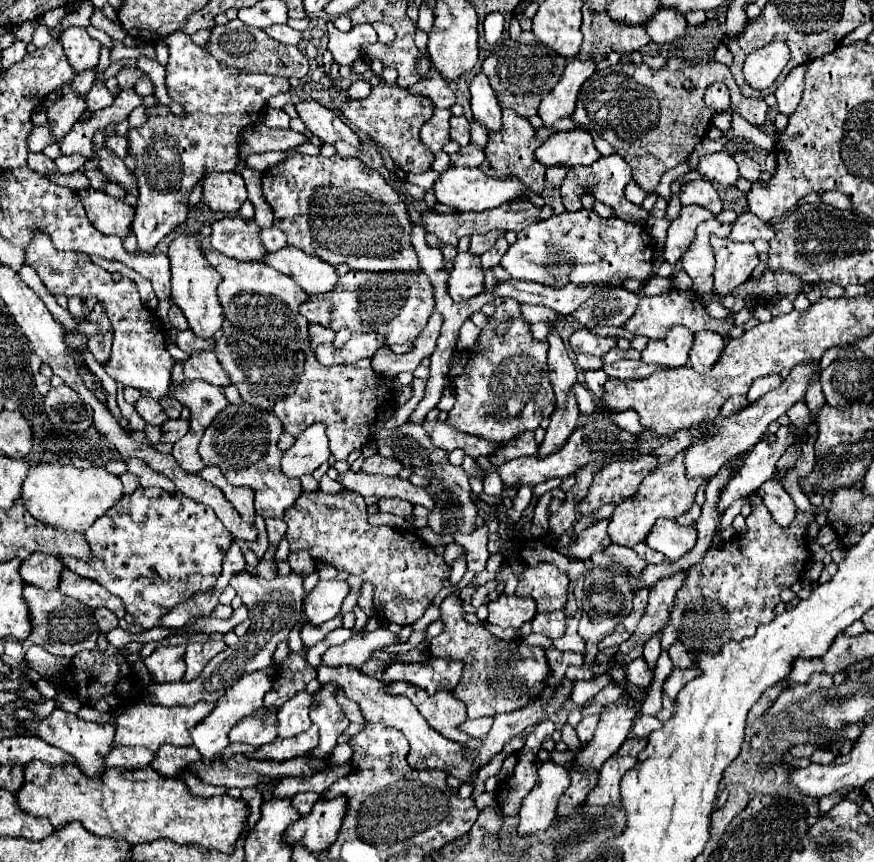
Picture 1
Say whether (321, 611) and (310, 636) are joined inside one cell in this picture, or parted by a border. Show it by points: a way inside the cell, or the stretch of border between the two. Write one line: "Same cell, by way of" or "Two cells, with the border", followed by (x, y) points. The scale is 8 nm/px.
Two cells, with the border (309, 622), (311, 623), (311, 625), (322, 625), (323, 623), (326, 623), (327, 621), (334, 619), (337, 615), (340, 614)

